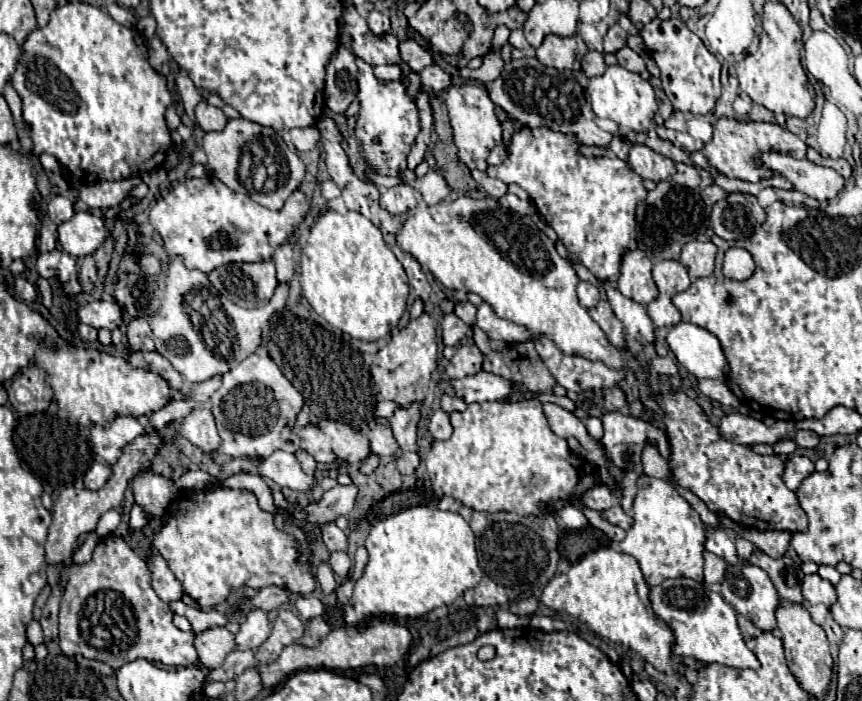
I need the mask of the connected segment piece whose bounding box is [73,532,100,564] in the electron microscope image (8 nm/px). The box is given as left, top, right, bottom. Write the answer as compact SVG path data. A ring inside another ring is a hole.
M91 532L85 542L79 546L73 554L73 563L84 564L90 561L92 553L99 543L100 538L95 532Z

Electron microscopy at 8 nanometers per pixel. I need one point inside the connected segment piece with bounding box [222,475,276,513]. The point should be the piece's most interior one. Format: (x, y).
(257, 485)

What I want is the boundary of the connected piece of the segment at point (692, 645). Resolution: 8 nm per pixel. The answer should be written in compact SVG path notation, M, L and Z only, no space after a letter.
M686 577L664 579L664 583L650 589L650 603L654 613L666 621L674 633L674 655L692 657L702 663L720 663L734 669L760 667L756 655L746 647L742 639L734 607L728 605L720 593L712 593L704 583L696 583Z

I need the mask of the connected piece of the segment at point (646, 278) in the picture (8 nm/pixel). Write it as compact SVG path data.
M636 249L622 255L618 291L642 305L648 305L652 299L656 299L658 289L652 279L652 259L648 259L644 251Z

